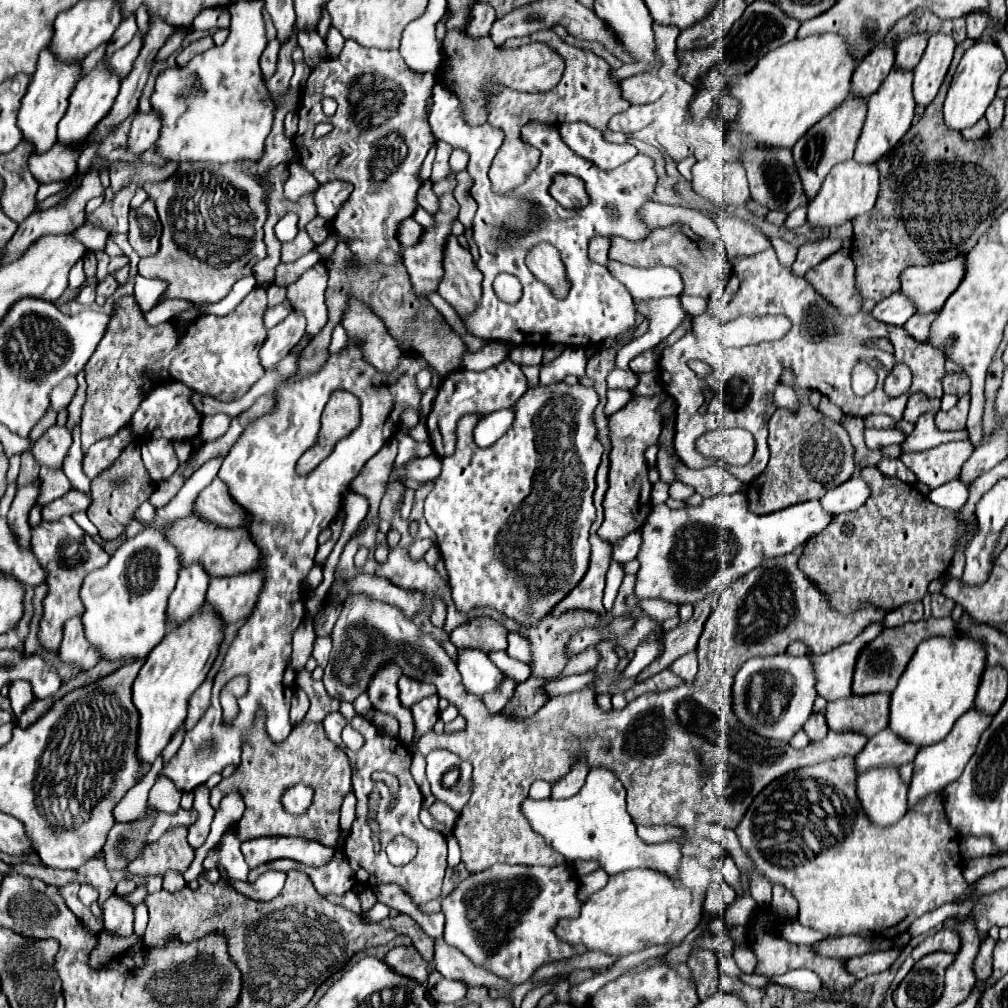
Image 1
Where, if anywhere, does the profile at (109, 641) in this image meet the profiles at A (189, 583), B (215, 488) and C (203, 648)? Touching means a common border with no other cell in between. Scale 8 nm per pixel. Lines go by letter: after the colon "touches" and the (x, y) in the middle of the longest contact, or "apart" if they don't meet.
A: touches (169, 596)
B: touches (199, 492)
C: touches (158, 643)

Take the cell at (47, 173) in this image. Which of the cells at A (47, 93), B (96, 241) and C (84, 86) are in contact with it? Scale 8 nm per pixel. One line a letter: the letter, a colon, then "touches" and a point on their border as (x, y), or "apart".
A: touches (45, 151)
B: apart
C: touches (69, 145)

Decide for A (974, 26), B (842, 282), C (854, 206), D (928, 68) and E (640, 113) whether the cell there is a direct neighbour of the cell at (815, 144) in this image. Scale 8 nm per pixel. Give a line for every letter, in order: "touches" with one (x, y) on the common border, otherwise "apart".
A: apart
B: apart
C: touches (827, 174)
D: apart
E: apart

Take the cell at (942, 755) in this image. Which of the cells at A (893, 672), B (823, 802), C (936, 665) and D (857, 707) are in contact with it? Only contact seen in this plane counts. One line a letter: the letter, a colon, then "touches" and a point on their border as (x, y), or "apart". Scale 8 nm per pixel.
A: apart
B: touches (924, 797)
C: touches (949, 732)
D: apart

